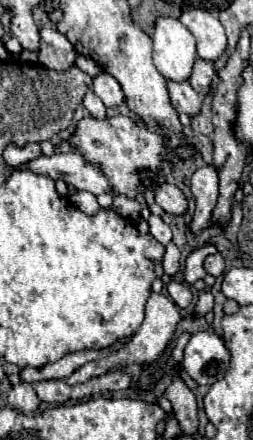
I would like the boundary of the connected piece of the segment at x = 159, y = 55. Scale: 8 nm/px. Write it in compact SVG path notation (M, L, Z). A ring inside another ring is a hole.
M158 17L152 35L154 41L154 65L172 81L186 81L196 61L196 41L188 27L174 17Z

